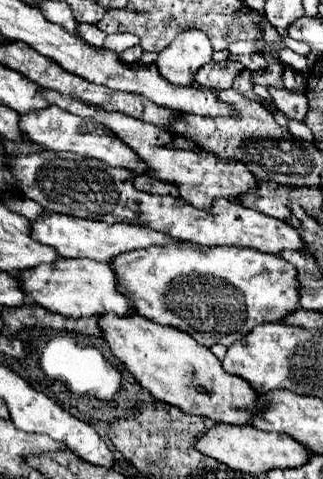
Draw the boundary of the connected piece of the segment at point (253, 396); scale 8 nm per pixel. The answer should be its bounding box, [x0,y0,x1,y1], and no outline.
[99,315,261,427]

